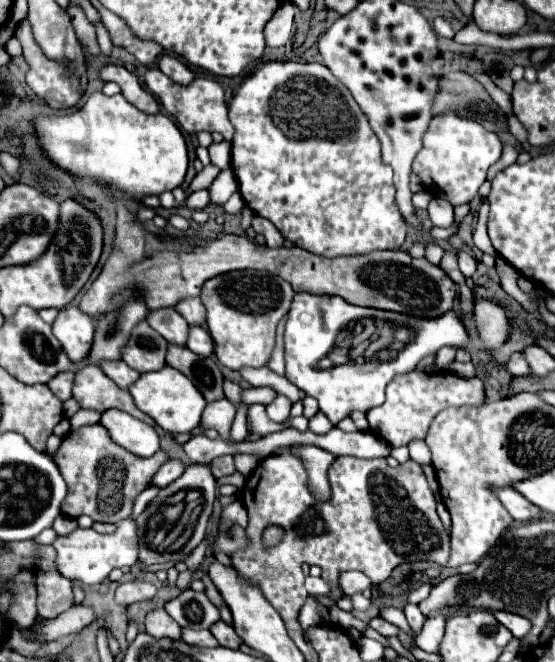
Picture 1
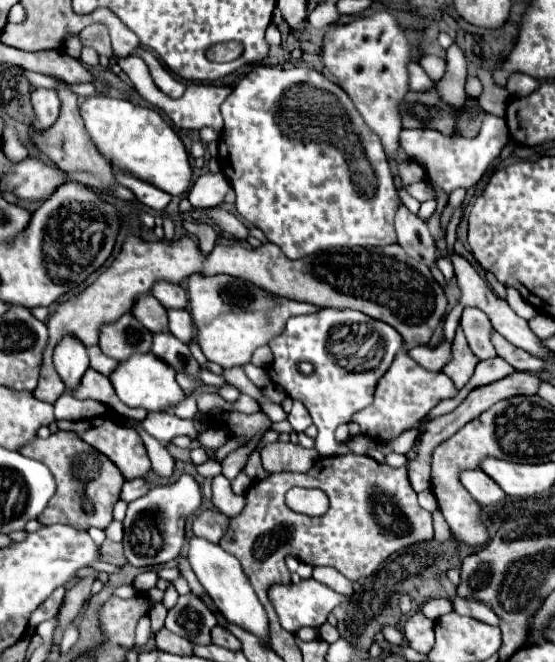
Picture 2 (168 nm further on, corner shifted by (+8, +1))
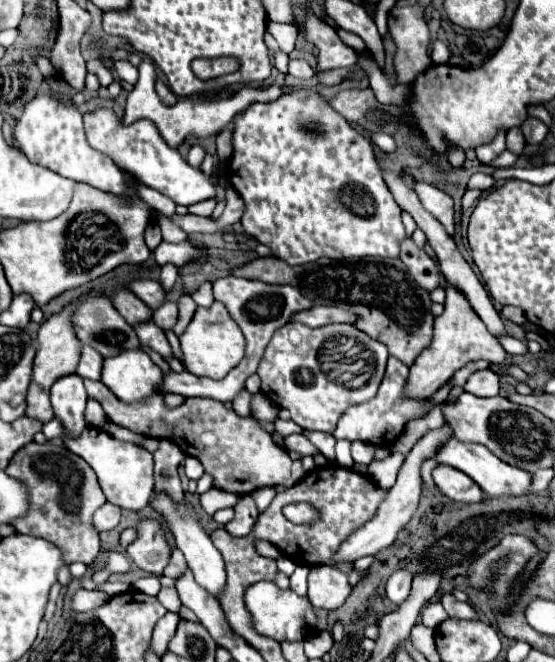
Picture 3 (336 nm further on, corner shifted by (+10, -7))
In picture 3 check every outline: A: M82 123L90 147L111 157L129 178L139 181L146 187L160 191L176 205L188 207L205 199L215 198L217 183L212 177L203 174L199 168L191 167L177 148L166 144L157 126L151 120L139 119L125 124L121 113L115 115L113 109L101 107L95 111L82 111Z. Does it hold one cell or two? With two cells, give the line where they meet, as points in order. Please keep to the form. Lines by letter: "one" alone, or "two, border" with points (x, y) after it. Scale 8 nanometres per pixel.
A: one

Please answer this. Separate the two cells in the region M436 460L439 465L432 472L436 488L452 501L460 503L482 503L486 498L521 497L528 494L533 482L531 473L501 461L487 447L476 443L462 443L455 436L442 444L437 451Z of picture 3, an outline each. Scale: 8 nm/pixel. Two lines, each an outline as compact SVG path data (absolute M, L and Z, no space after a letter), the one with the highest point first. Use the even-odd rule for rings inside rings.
M455 436L442 444L440 450L437 451L436 460L439 464L462 471L462 474L477 483L478 488L486 494L486 498L524 496L528 494L531 482L533 482L531 473L501 461L487 447L476 443L462 443Z
M439 464L432 472L436 488L445 496L465 504L482 503L486 501L486 494L482 492L471 478L453 467Z

